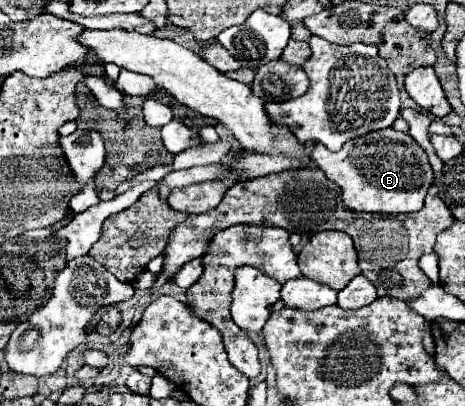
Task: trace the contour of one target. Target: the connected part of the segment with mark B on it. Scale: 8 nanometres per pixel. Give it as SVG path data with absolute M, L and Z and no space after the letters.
M392 127L350 139L336 153L322 147L322 143L316 143L310 157L326 177L342 189L342 201L352 211L386 215L418 211L424 205L424 197L434 179L422 147L418 147L408 133L394 131Z

